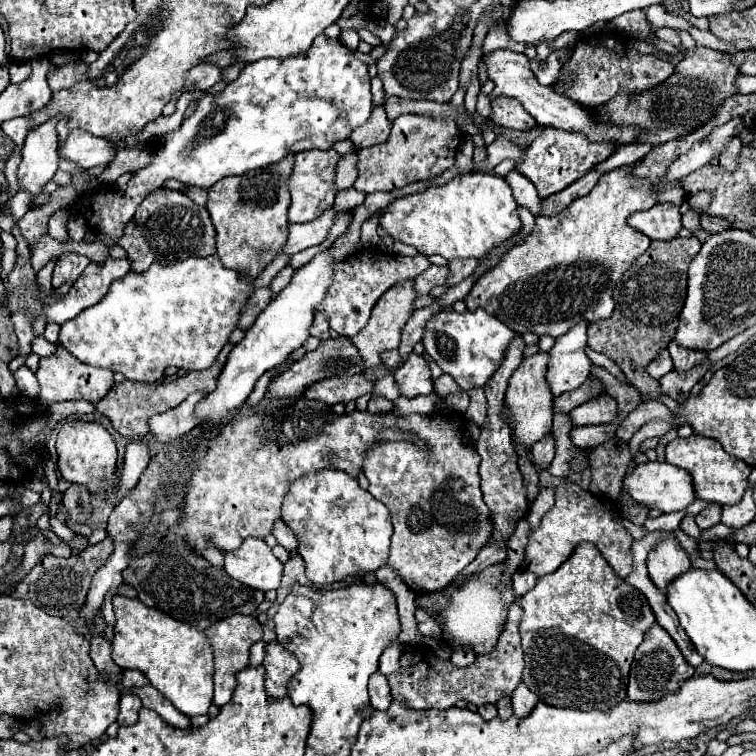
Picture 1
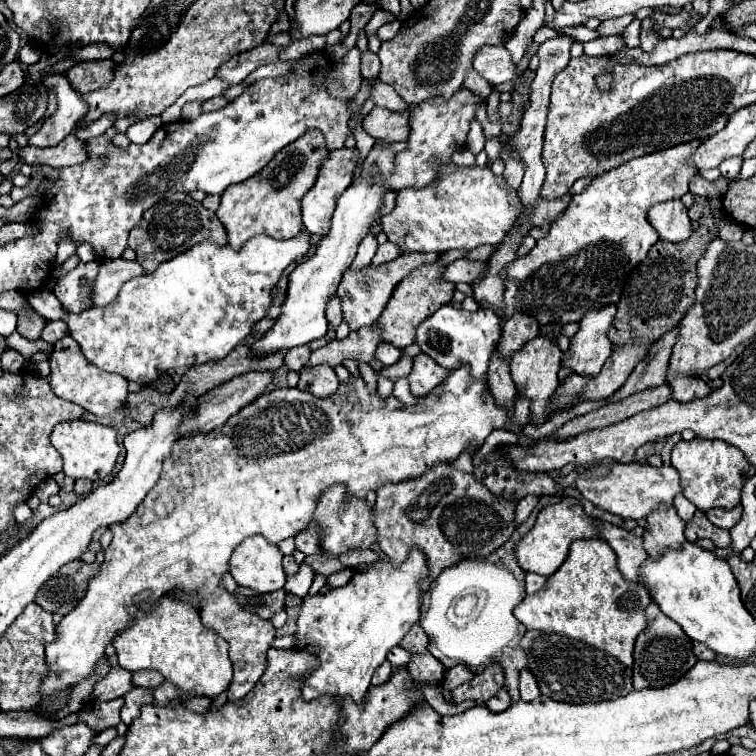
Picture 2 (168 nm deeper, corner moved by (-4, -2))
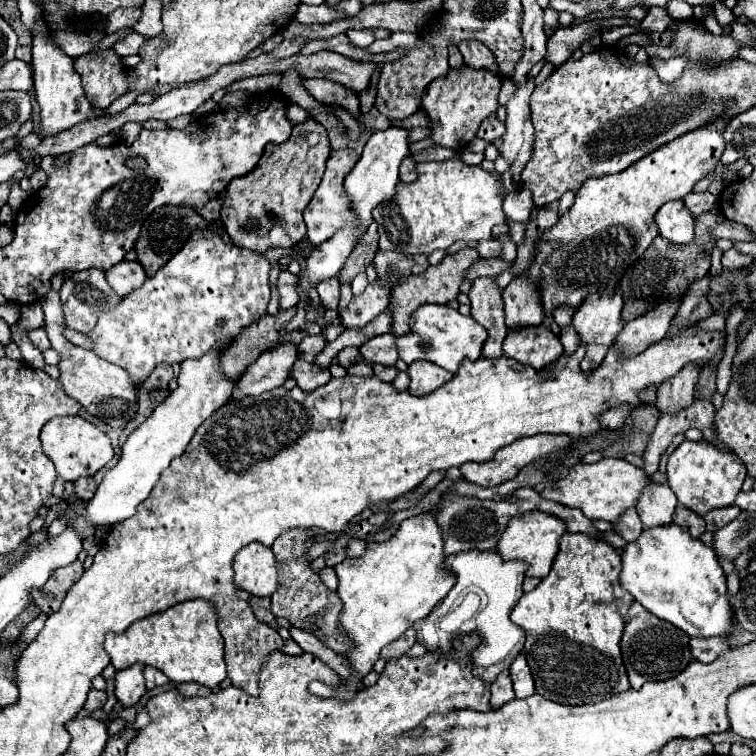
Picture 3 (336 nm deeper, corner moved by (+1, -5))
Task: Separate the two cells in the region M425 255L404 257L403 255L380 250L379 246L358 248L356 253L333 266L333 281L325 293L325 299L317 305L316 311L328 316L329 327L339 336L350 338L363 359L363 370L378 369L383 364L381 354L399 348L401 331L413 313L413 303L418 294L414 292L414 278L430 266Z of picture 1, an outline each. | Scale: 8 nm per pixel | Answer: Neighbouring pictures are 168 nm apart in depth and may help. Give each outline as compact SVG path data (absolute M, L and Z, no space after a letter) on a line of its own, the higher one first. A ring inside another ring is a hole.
M379 246L358 248L356 253L333 266L333 281L325 293L325 299L317 305L316 311L328 316L329 327L339 336L354 338L367 325L373 307L378 299L394 288L399 282L413 280L430 266L425 255L404 257L403 255L380 250Z
M406 280L394 285L394 288L390 288L378 299L367 325L362 327L354 338L350 338L363 359L363 370L369 372L378 369L383 364L381 354L384 351L399 348L402 328L413 313L413 303L417 297L418 294L414 292L414 280Z

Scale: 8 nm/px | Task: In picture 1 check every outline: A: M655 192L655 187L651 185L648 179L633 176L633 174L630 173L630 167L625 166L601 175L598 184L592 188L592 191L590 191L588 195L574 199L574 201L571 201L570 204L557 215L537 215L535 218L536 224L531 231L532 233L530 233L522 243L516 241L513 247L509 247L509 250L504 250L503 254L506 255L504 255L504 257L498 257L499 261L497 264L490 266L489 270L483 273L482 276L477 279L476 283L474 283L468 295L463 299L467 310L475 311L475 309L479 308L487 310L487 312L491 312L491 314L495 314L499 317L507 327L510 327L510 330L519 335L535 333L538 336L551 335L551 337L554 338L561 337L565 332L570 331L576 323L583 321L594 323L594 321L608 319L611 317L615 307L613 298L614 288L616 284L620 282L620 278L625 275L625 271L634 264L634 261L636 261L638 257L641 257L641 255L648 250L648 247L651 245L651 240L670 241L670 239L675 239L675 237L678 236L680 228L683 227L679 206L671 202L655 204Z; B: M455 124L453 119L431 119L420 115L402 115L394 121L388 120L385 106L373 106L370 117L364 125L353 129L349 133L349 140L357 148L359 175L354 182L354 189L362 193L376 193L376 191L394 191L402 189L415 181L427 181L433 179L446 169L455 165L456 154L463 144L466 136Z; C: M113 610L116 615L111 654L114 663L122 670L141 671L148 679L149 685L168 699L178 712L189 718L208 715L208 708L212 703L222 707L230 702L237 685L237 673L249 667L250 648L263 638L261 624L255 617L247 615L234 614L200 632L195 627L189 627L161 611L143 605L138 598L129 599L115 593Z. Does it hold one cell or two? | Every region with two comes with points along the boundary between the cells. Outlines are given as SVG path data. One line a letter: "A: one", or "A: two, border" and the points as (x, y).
A: two, border (654, 203), (650, 208), (634, 212), (626, 220), (634, 228), (651, 239)
B: two, border (392, 122), (389, 134), (384, 142), (357, 150)
C: two, border (204, 632), (205, 639), (211, 647), (213, 654), (213, 702)

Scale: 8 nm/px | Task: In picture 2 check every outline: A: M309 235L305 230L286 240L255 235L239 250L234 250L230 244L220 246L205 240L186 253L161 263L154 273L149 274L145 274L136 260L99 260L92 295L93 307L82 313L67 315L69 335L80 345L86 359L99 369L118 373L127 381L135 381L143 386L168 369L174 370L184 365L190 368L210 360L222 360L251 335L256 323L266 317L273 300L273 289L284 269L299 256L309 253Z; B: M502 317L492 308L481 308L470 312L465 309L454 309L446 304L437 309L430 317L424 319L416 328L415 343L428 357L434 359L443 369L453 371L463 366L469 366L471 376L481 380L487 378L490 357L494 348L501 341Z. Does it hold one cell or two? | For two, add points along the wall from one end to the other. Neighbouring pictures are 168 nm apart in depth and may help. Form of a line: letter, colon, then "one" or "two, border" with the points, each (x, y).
A: two, border (145, 274), (134, 276), (128, 280), (111, 302), (103, 306), (93, 306)
B: one

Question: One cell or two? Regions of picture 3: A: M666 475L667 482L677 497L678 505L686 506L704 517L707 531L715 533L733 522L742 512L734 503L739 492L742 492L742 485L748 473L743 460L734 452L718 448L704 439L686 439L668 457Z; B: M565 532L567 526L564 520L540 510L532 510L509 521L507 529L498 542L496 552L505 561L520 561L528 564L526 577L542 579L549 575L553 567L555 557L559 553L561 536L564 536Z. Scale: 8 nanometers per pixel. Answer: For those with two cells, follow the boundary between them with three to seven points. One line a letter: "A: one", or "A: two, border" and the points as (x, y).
A: two, border (733, 504), (713, 508), (704, 517)
B: one

